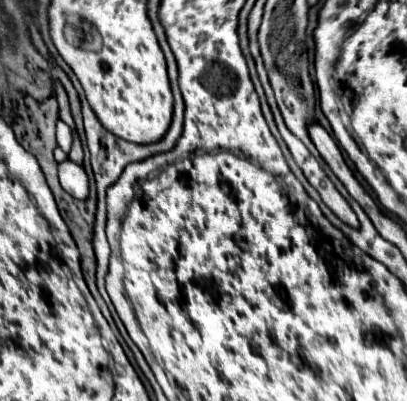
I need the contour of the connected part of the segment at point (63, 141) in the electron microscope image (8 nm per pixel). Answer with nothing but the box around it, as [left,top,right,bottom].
[56,120,73,154]

